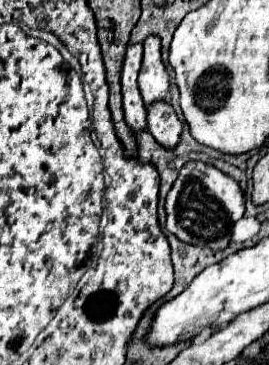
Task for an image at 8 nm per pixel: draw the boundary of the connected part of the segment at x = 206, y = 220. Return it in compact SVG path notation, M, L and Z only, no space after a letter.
M189 161L179 171L179 177L167 195L165 209L167 209L167 229L179 241L189 245L211 247L213 251L217 251L229 245L231 229L245 213L245 199L235 179L207 163Z

